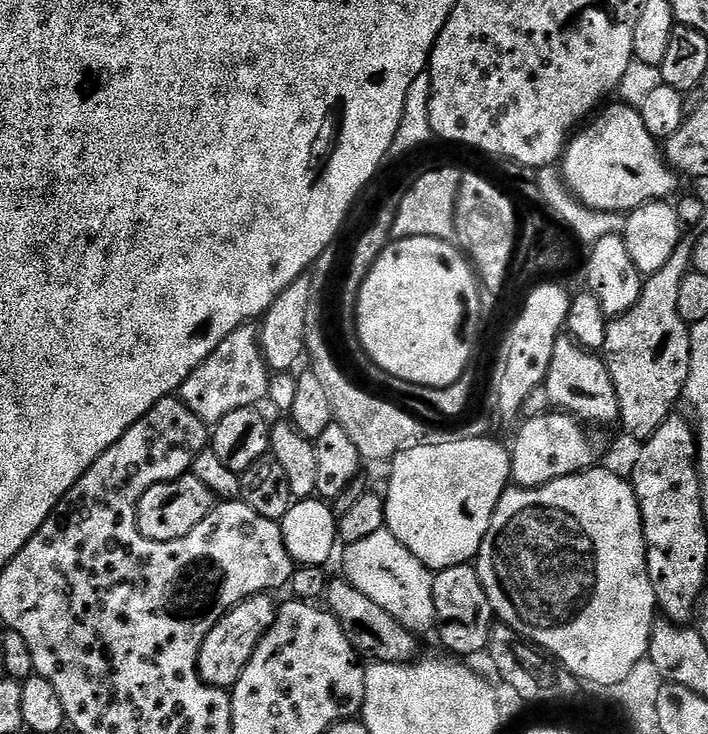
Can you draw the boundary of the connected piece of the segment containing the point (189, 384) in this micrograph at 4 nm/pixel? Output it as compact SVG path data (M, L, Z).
M249 322L238 326L238 330L234 330L230 334L226 334L226 338L222 338L222 342L218 342L218 350L214 350L214 354L210 354L210 358L203 360L200 365L193 370L186 378L186 382L178 389L180 401L192 411L200 421L206 426L214 426L226 414L230 414L234 410L242 410L243 408L251 408L259 405L268 394L268 378L270 369L264 361L264 356L260 353L260 334L255 323Z

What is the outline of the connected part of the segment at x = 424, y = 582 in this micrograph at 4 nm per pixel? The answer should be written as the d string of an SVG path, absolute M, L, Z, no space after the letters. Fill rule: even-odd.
M387 527L378 530L378 534L370 534L370 538L362 538L362 542L354 542L347 545L344 551L343 579L349 580L355 588L362 590L370 602L378 602L390 618L397 620L403 628L407 628L413 634L433 631L436 623L436 611L434 610L434 572L424 563Z

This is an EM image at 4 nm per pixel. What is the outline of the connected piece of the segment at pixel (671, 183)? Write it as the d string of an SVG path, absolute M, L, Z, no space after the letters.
M609 103L604 116L597 115L569 139L562 157L562 177L565 187L586 207L627 214L653 200L675 197L678 176L668 167L661 145L642 126L639 107L615 103Z

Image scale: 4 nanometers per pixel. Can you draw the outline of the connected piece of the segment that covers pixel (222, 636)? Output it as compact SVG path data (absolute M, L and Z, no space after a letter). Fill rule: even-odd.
M261 594L238 602L214 625L210 634L206 634L196 663L202 683L209 684L211 688L230 690L238 678L242 678L242 670L246 670L246 662L250 662L254 650L258 650L258 642L262 642L266 630L274 626L278 604L272 598Z

